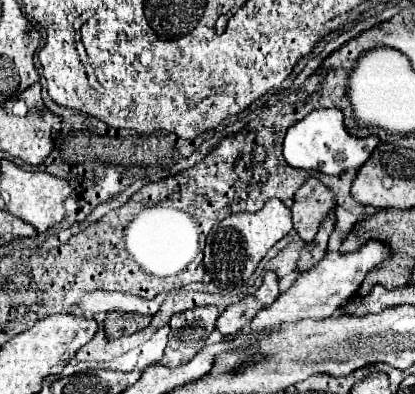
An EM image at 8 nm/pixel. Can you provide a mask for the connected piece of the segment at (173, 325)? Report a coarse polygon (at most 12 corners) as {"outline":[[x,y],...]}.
{"outline":[[196,306],[170,318],[160,364],[188,362],[214,332],[220,310]]}

